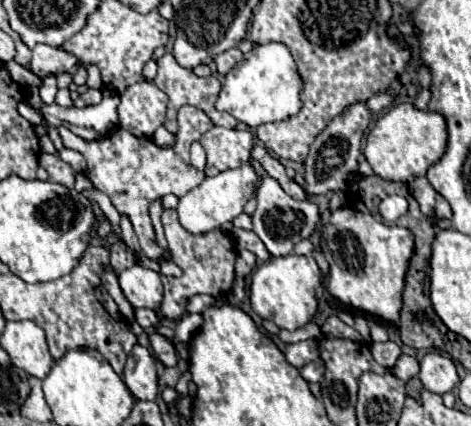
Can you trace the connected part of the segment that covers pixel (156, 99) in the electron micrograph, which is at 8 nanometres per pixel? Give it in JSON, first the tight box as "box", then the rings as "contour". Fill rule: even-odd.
{"box":[119,83,167,137],"contour":[[[153,83],[129,85],[119,103],[119,125],[137,137],[151,137],[165,121],[167,95]]]}

